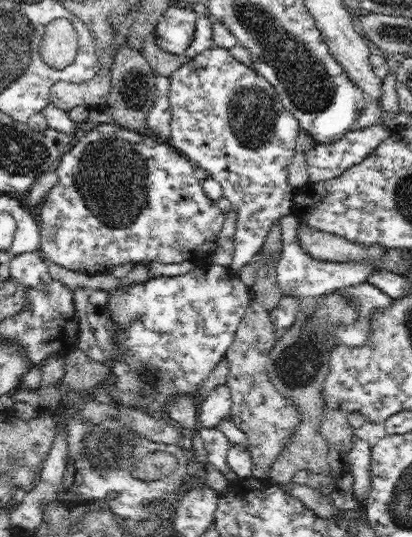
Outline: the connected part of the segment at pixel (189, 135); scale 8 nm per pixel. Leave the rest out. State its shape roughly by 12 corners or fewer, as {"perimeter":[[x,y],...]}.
{"perimeter":[[213,46],[169,80],[170,143],[237,216],[231,269],[289,215],[299,121]]}

